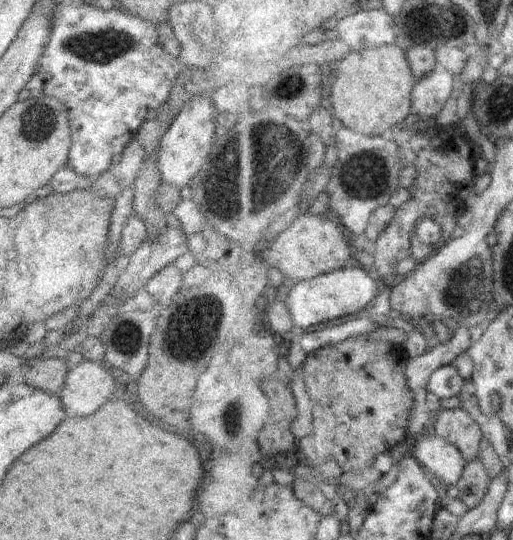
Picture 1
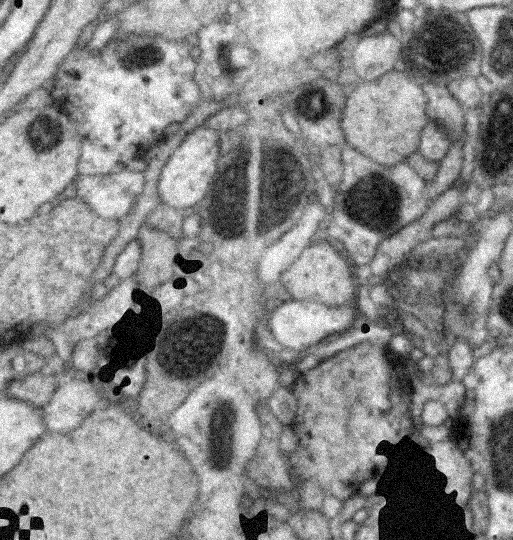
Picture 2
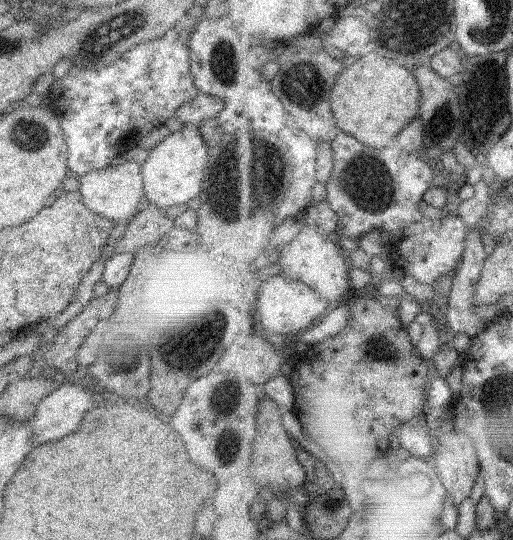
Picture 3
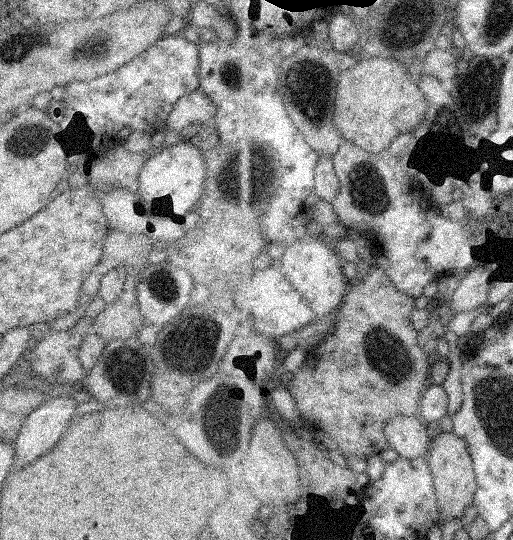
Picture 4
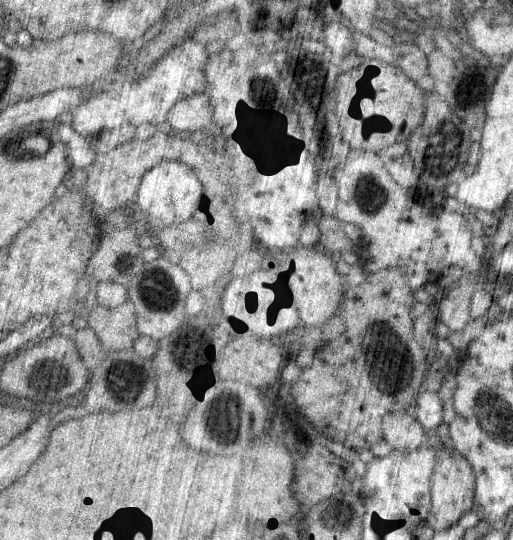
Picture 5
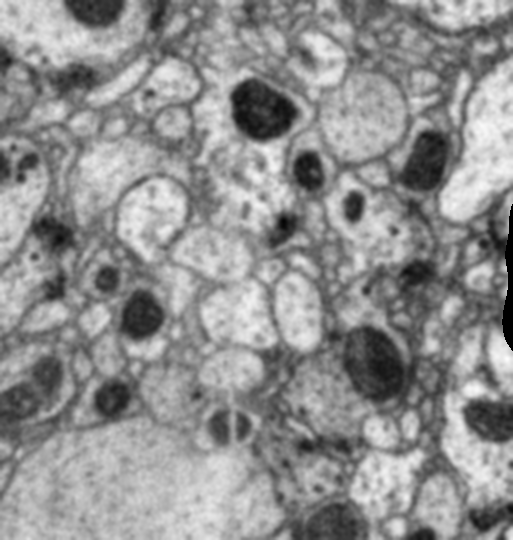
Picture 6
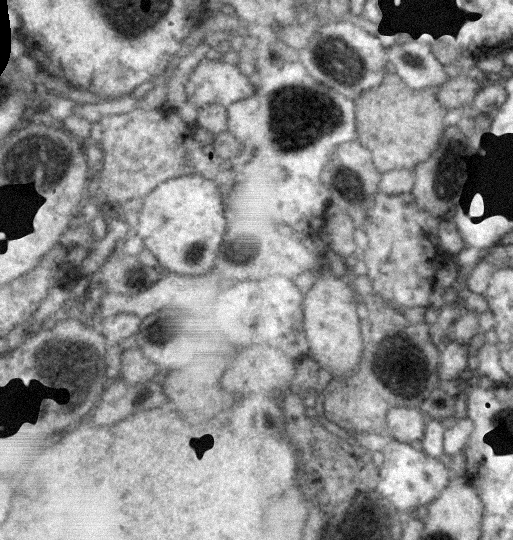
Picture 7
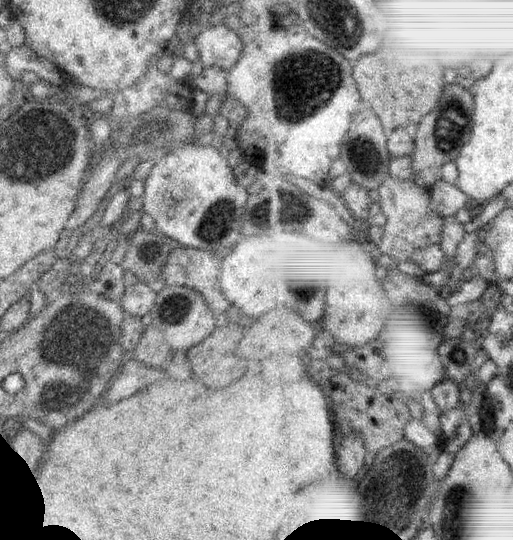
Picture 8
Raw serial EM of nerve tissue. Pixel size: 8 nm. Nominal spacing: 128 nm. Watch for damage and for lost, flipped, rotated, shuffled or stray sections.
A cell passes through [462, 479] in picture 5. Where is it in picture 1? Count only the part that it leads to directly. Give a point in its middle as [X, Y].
[460, 426]

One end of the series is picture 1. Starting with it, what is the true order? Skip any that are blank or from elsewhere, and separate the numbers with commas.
1, 2, 3, 4, 5, 6, 7, 8

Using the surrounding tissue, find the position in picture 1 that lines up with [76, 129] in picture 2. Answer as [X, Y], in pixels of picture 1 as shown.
[64, 124]

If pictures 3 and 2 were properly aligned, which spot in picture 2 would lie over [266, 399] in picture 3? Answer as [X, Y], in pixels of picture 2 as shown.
[261, 416]

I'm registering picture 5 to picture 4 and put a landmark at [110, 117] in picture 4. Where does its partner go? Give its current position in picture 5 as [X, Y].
[110, 117]

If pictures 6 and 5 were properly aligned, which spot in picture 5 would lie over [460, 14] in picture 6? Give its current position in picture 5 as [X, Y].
[479, 10]

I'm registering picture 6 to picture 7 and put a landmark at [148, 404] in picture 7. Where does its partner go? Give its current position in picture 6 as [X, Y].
[120, 410]

